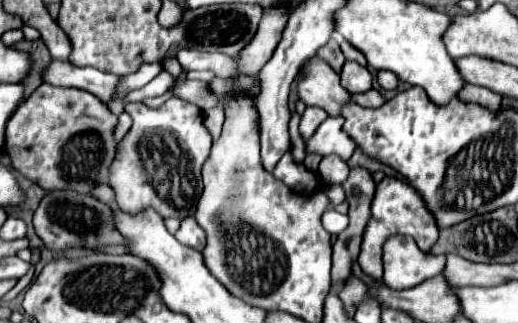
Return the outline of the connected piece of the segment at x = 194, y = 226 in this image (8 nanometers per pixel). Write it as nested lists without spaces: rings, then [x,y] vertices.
[[[194,217],[182,221],[182,225],[180,225],[178,233],[176,233],[176,239],[178,239],[182,245],[192,247],[192,249],[196,249],[196,251],[204,251],[204,247],[206,247],[206,233],[204,233],[204,229],[196,223]]]

